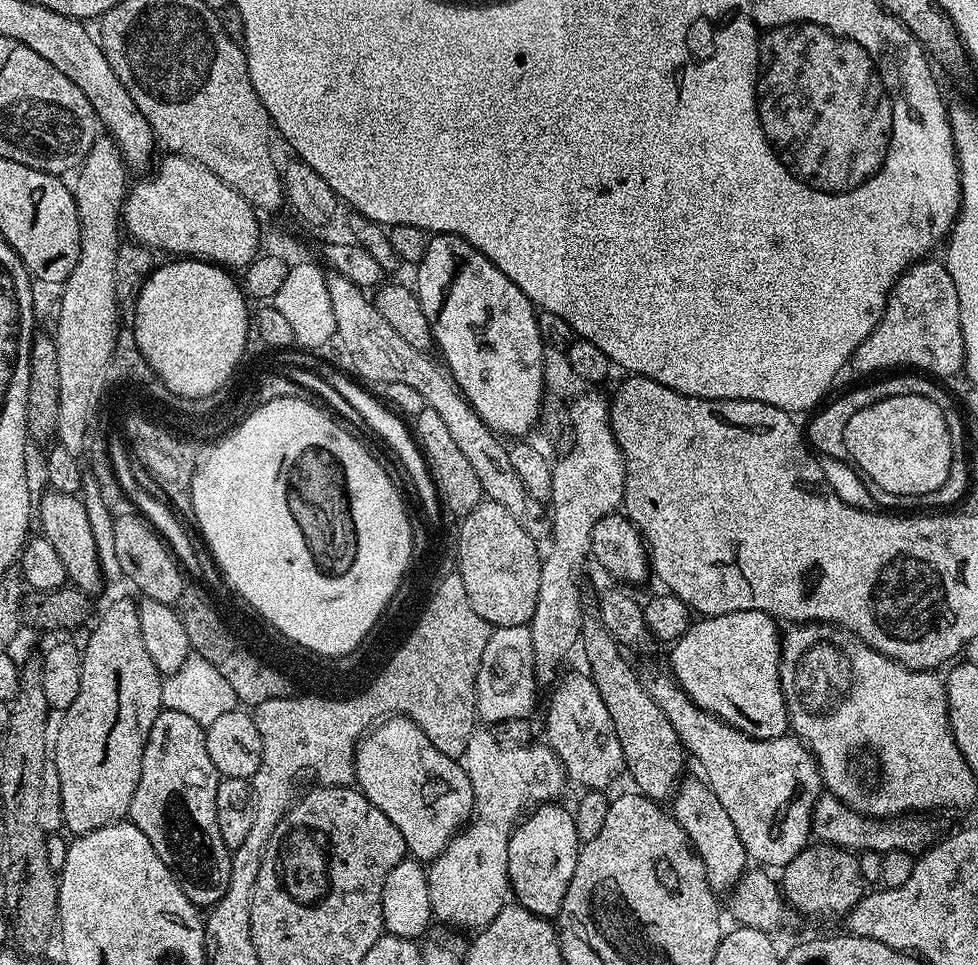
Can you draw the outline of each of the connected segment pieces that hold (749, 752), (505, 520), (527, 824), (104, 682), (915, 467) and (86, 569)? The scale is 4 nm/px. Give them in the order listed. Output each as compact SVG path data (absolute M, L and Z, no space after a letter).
M644 664L639 665L638 671L646 694L650 694L650 698L658 702L662 714L670 718L670 726L674 726L674 734L678 734L685 753L700 763L700 768L704 771L703 779L710 790L714 790L718 802L722 802L730 822L734 822L734 830L738 830L738 838L742 838L742 846L748 852L749 861L756 863L757 860L760 863L757 865L767 866L769 869L783 869L803 848L808 847L812 836L812 811L822 794L820 768L812 757L812 751L795 734L765 740L750 738L742 734L742 730L710 714L705 708L699 708L665 669L664 673L654 664Z
M487 498L481 499L480 505L467 512L459 524L460 541L455 541L454 547L458 557L458 571L466 586L466 598L470 598L470 606L474 606L474 610L478 610L478 614L482 614L482 618L493 629L529 625L538 603L542 552L536 549L539 548L537 541L532 540L530 534L522 530L522 526L518 526L506 506L498 506L498 502Z
M560 802L543 803L525 815L509 838L508 882L515 903L545 918L560 915L566 886L574 878L574 866L581 841L575 830L575 818Z
M116 600L100 616L97 624L91 625L90 644L82 653L80 661L82 662L82 682L78 686L78 698L70 702L70 706L63 709L60 720L63 723L63 732L60 733L59 740L59 765L56 768L58 782L60 783L60 797L62 798L62 818L64 819L64 828L72 831L72 834L81 836L90 830L98 830L107 824L114 824L123 821L128 816L128 807L134 798L134 790L138 790L138 778L142 774L142 754L144 753L144 744L150 734L150 726L154 726L154 718L162 711L162 673L154 666L150 659L150 654L146 651L146 646L142 643L142 626L138 626L137 601Z
M884 395L878 402L858 410L858 414L846 422L844 441L848 460L880 492L899 497L925 496L938 490L950 474L950 430L942 410L930 402L928 396Z
M45 491L45 496L38 500L39 531L48 539L50 546L58 550L62 566L66 566L69 581L87 594L95 594L102 583L98 546L95 545L94 533L87 517L86 506L79 495L71 492Z

